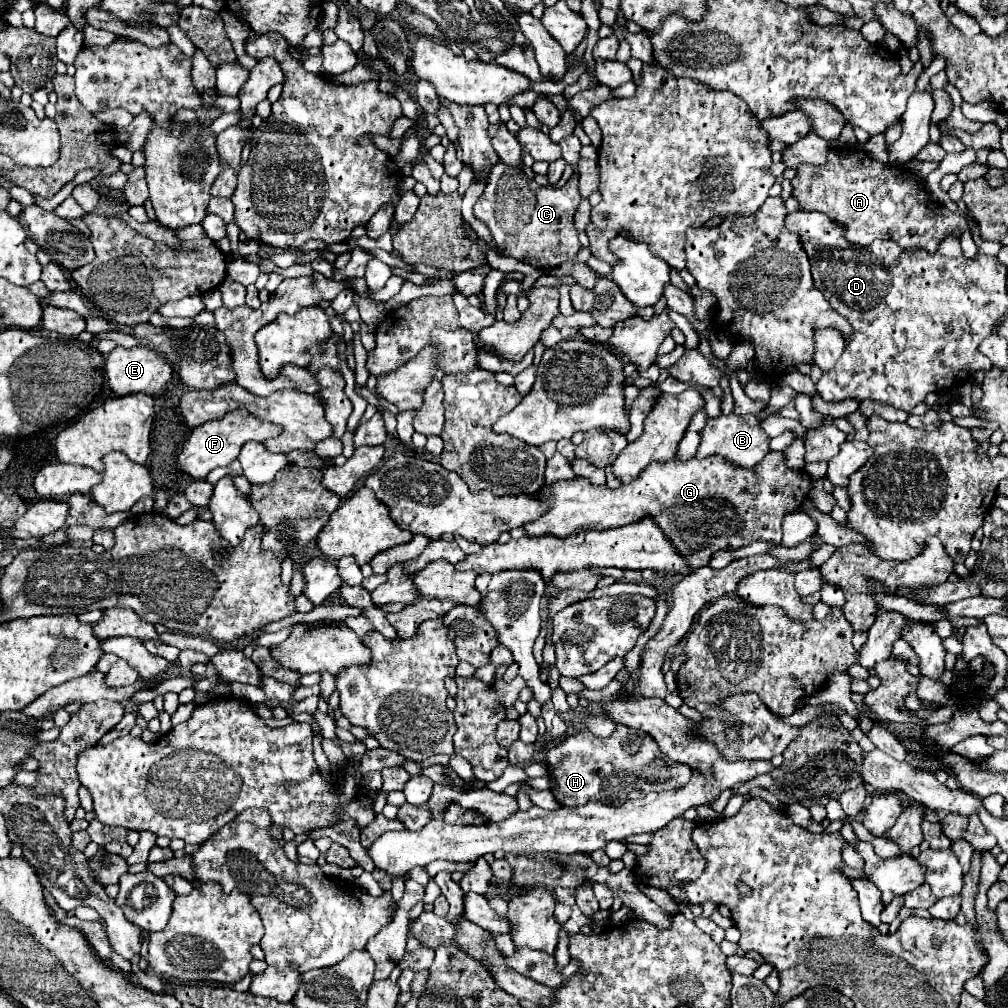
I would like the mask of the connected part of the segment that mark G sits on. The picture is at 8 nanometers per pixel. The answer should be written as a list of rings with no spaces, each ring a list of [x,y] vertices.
[[[770,452],[756,468],[738,468],[730,460],[722,456],[708,456],[708,458],[690,458],[690,460],[666,460],[666,462],[652,462],[644,472],[632,480],[630,484],[622,484],[618,488],[594,486],[586,478],[574,480],[560,480],[552,486],[542,488],[544,504],[548,504],[548,512],[532,522],[526,524],[526,536],[570,536],[572,532],[580,530],[608,530],[626,524],[634,524],[642,518],[652,518],[670,544],[676,548],[680,556],[684,556],[686,564],[692,570],[708,566],[710,558],[718,550],[738,550],[748,546],[756,540],[780,544],[782,542],[782,520],[786,514],[796,512],[808,500],[812,490],[812,478],[804,470],[794,470],[784,464],[784,452]]]

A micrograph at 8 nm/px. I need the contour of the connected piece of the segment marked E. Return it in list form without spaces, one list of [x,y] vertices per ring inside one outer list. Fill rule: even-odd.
[[[122,348],[110,352],[106,358],[106,380],[116,396],[132,392],[156,394],[172,378],[172,366],[150,348]]]

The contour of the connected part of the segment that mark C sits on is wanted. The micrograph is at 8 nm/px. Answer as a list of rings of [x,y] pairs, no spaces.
[[[498,162],[488,174],[484,194],[474,204],[474,216],[490,228],[494,242],[506,256],[514,256],[516,260],[540,270],[552,270],[562,262],[572,260],[580,250],[578,232],[572,224],[580,200],[578,170],[572,172],[564,186],[554,188],[538,186],[522,170]]]

